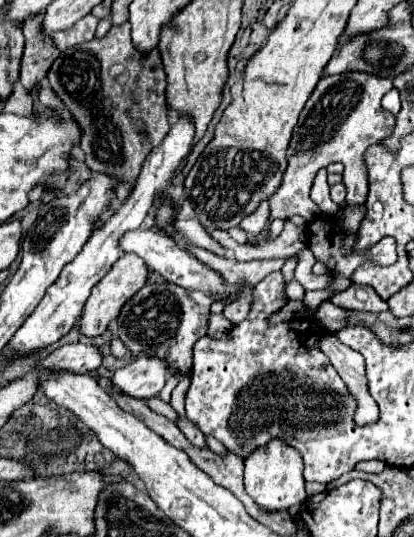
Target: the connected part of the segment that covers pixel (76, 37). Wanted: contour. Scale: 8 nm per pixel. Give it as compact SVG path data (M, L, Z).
M86 16L82 20L78 20L72 28L64 30L64 32L54 32L50 38L54 42L54 46L64 52L76 44L82 44L82 42L90 42L94 40L94 32L96 32L96 24L98 24L98 18L96 16Z

